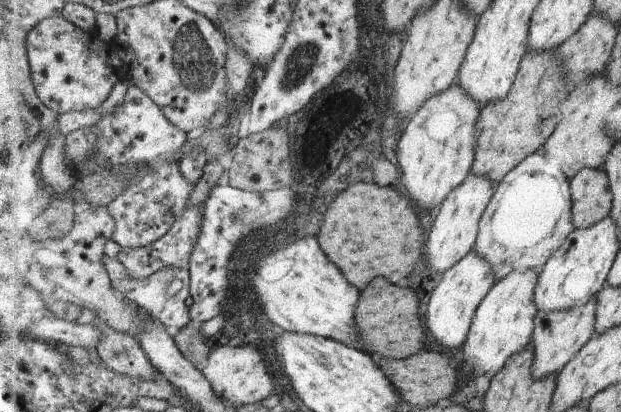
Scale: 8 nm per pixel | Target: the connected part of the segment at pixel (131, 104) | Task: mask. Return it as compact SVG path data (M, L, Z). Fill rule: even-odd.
M130 83L126 94L126 101L122 107L118 107L114 113L104 115L98 121L97 127L100 127L100 139L98 139L97 148L94 149L94 157L88 157L86 165L81 170L76 170L79 175L94 173L109 168L117 173L117 167L124 165L125 172L121 178L124 179L124 191L108 205L110 213L116 219L116 231L113 240L123 248L140 248L146 245L152 245L160 237L173 228L178 216L181 216L189 205L190 197L196 189L194 183L190 183L182 171L180 171L180 162L174 161L174 155L186 145L186 141L192 136L178 129L177 125L166 117L165 110L145 90L138 87L135 83Z

